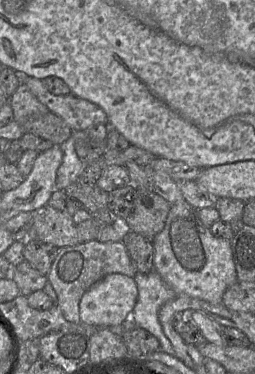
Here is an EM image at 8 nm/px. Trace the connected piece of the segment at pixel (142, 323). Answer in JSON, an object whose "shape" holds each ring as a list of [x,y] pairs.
{"shape":[[[155,271],[137,272],[134,276],[138,288],[138,298],[131,313],[130,320],[137,327],[154,335],[160,343],[160,350],[175,356],[175,350],[163,332],[158,318],[162,305],[176,296],[175,291]]]}

